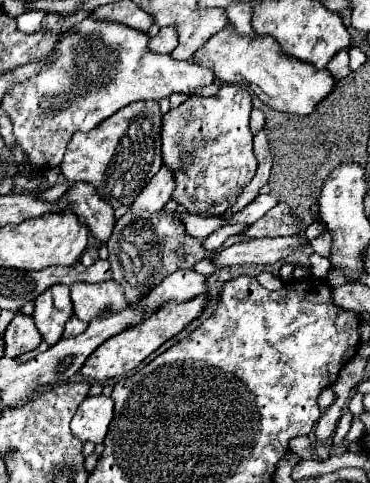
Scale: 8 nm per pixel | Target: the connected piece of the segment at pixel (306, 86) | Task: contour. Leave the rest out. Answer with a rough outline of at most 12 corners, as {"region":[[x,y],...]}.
{"region":[[227,26],[195,52],[215,78],[307,116],[335,78]]}

